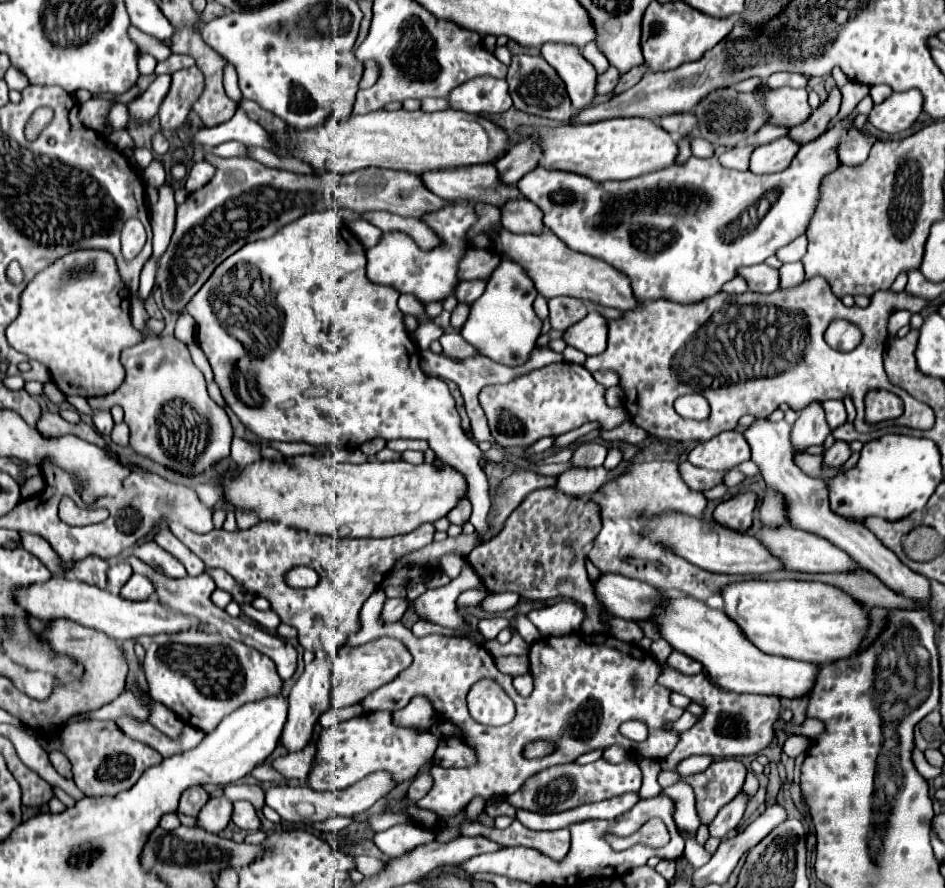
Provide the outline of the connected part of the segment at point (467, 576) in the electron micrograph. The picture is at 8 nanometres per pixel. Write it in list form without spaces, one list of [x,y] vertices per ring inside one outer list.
[[[465,561],[463,573],[457,579],[453,579],[445,587],[427,589],[415,601],[409,601],[409,605],[419,615],[419,619],[425,619],[429,623],[437,623],[443,627],[451,627],[451,629],[469,631],[471,641],[481,643],[483,635],[479,633],[479,629],[469,627],[465,623],[465,619],[461,617],[461,613],[455,609],[455,599],[459,597],[459,593],[463,593],[467,589],[481,589],[487,593],[487,589],[483,589],[483,583],[479,581],[479,577],[475,577],[475,571],[471,571],[471,565],[467,565],[467,561]]]

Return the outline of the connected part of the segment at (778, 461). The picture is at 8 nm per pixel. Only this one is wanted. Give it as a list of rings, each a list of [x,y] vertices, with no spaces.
[[[755,419],[745,431],[745,441],[751,447],[751,461],[759,467],[761,477],[765,479],[767,487],[773,489],[779,497],[783,497],[785,509],[787,509],[787,521],[803,531],[815,533],[827,541],[831,541],[835,547],[843,549],[851,559],[861,563],[865,569],[879,575],[879,579],[889,585],[891,589],[913,597],[917,601],[929,599],[929,579],[911,571],[907,565],[899,561],[891,549],[883,547],[883,543],[861,523],[847,521],[845,517],[839,517],[837,513],[831,513],[829,501],[827,501],[827,487],[823,479],[813,479],[805,475],[795,463],[793,463],[793,449],[791,449],[791,425],[787,421],[769,421],[769,419]]]

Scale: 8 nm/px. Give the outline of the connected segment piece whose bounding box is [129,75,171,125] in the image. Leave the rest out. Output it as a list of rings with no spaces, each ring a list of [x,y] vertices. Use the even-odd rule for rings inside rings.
[[[157,75],[157,79],[149,85],[149,89],[137,101],[129,103],[131,117],[135,117],[137,125],[141,125],[157,115],[159,105],[169,91],[169,85],[171,85],[171,75]]]

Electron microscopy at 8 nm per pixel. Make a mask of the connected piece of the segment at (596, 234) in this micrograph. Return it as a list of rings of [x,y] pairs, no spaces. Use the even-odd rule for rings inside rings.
[[[855,113],[839,121],[821,137],[803,145],[785,171],[755,175],[751,171],[731,171],[719,165],[717,157],[691,157],[685,165],[669,165],[655,173],[631,181],[595,183],[589,177],[537,167],[529,171],[517,189],[543,211],[545,227],[555,233],[569,249],[595,255],[627,275],[637,301],[667,299],[681,305],[699,303],[713,297],[735,277],[737,267],[757,265],[771,257],[779,247],[805,233],[807,221],[819,199],[819,179],[839,165],[835,145],[853,125]]]

